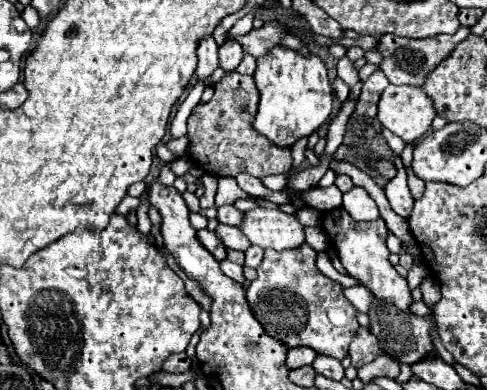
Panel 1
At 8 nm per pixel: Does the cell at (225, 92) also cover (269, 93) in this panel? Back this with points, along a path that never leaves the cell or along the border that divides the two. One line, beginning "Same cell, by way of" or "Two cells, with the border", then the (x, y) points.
Two cells, with the border (253, 76), (259, 91), (259, 107), (252, 123), (253, 128), (260, 135), (264, 135), (270, 143), (278, 147), (290, 148)

